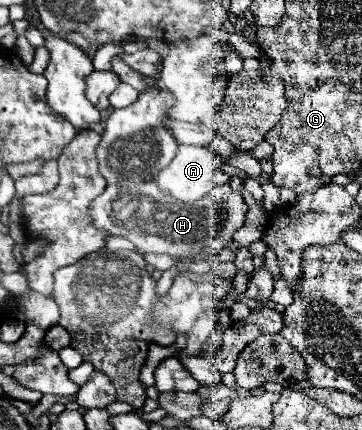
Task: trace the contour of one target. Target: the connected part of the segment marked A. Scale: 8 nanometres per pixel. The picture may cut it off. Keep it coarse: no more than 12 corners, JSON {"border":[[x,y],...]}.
{"border":[[182,144],[156,176],[162,190],[194,202],[230,182],[210,148]]}

